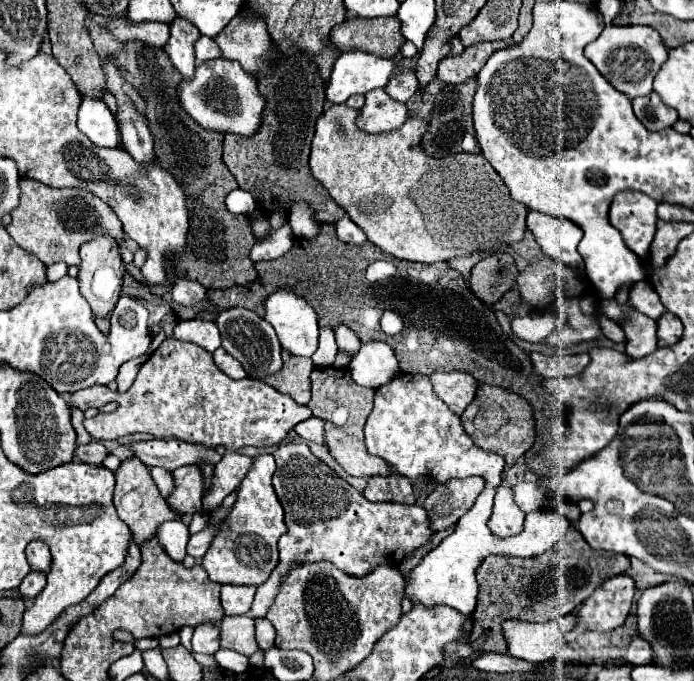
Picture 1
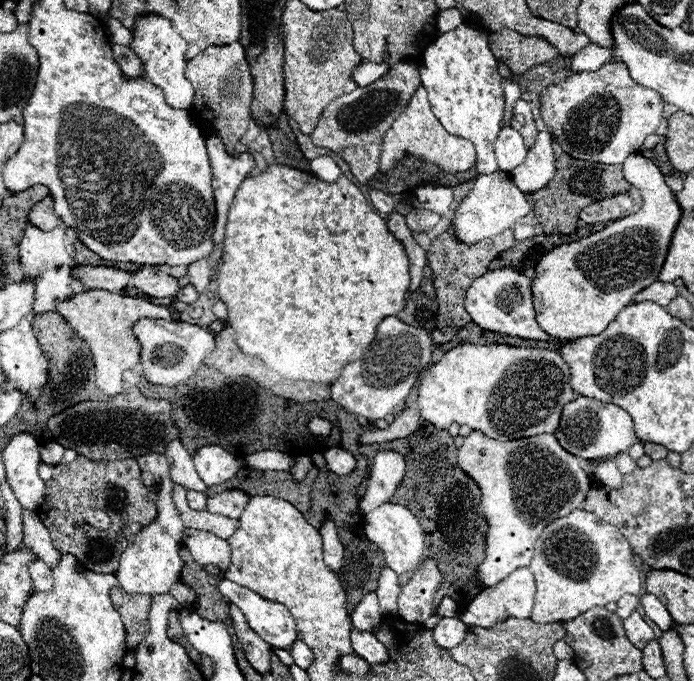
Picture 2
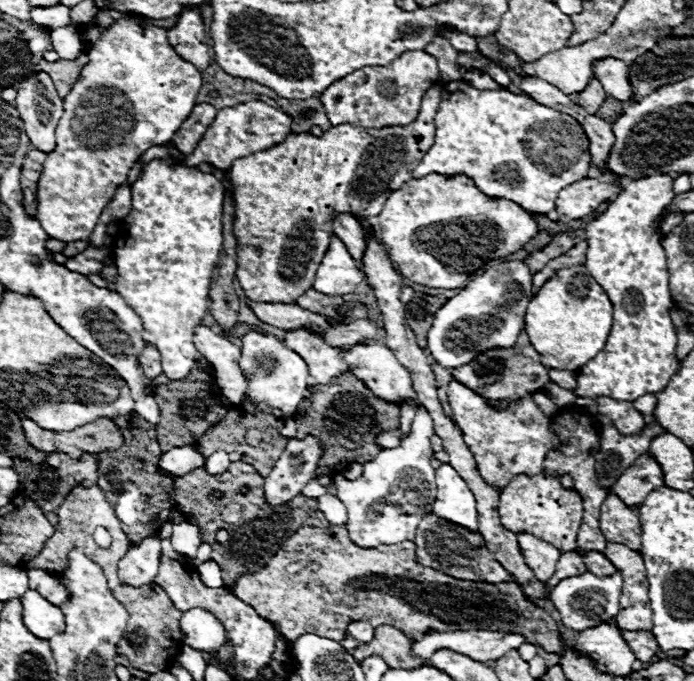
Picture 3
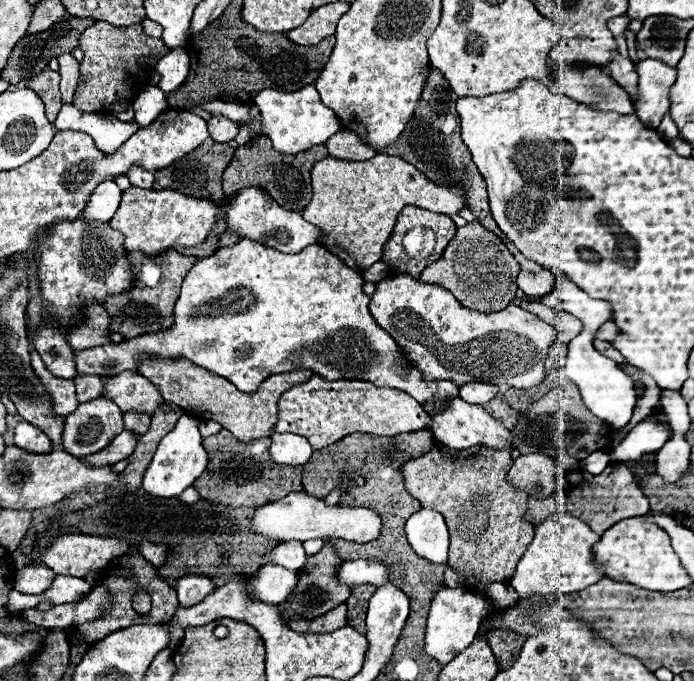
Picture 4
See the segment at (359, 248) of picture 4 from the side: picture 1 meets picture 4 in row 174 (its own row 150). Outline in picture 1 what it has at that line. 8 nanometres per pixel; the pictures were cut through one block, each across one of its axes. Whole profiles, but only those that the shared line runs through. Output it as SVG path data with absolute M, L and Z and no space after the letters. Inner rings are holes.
M332 104L320 114L312 140L310 168L312 176L328 190L334 202L344 208L352 222L356 222L380 250L400 260L432 264L480 250L496 252L500 246L510 246L524 238L528 208L512 200L506 184L482 154L460 152L446 158L430 158L420 146L422 136L428 132L428 122L420 116L408 114L400 128L378 134L360 130L356 126L358 116L360 112L346 104Z

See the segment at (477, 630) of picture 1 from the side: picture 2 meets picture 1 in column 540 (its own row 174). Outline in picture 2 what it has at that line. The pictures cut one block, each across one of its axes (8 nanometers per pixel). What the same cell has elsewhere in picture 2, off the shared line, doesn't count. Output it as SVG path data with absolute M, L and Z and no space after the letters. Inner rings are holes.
M554 138L554 154L556 154L556 174L546 184L546 188L532 192L534 214L540 220L544 234L572 234L576 230L578 212L590 202L608 198L610 194L628 192L630 184L622 176L622 168L618 164L598 164L588 160L574 160L570 154L562 150L562 146Z

